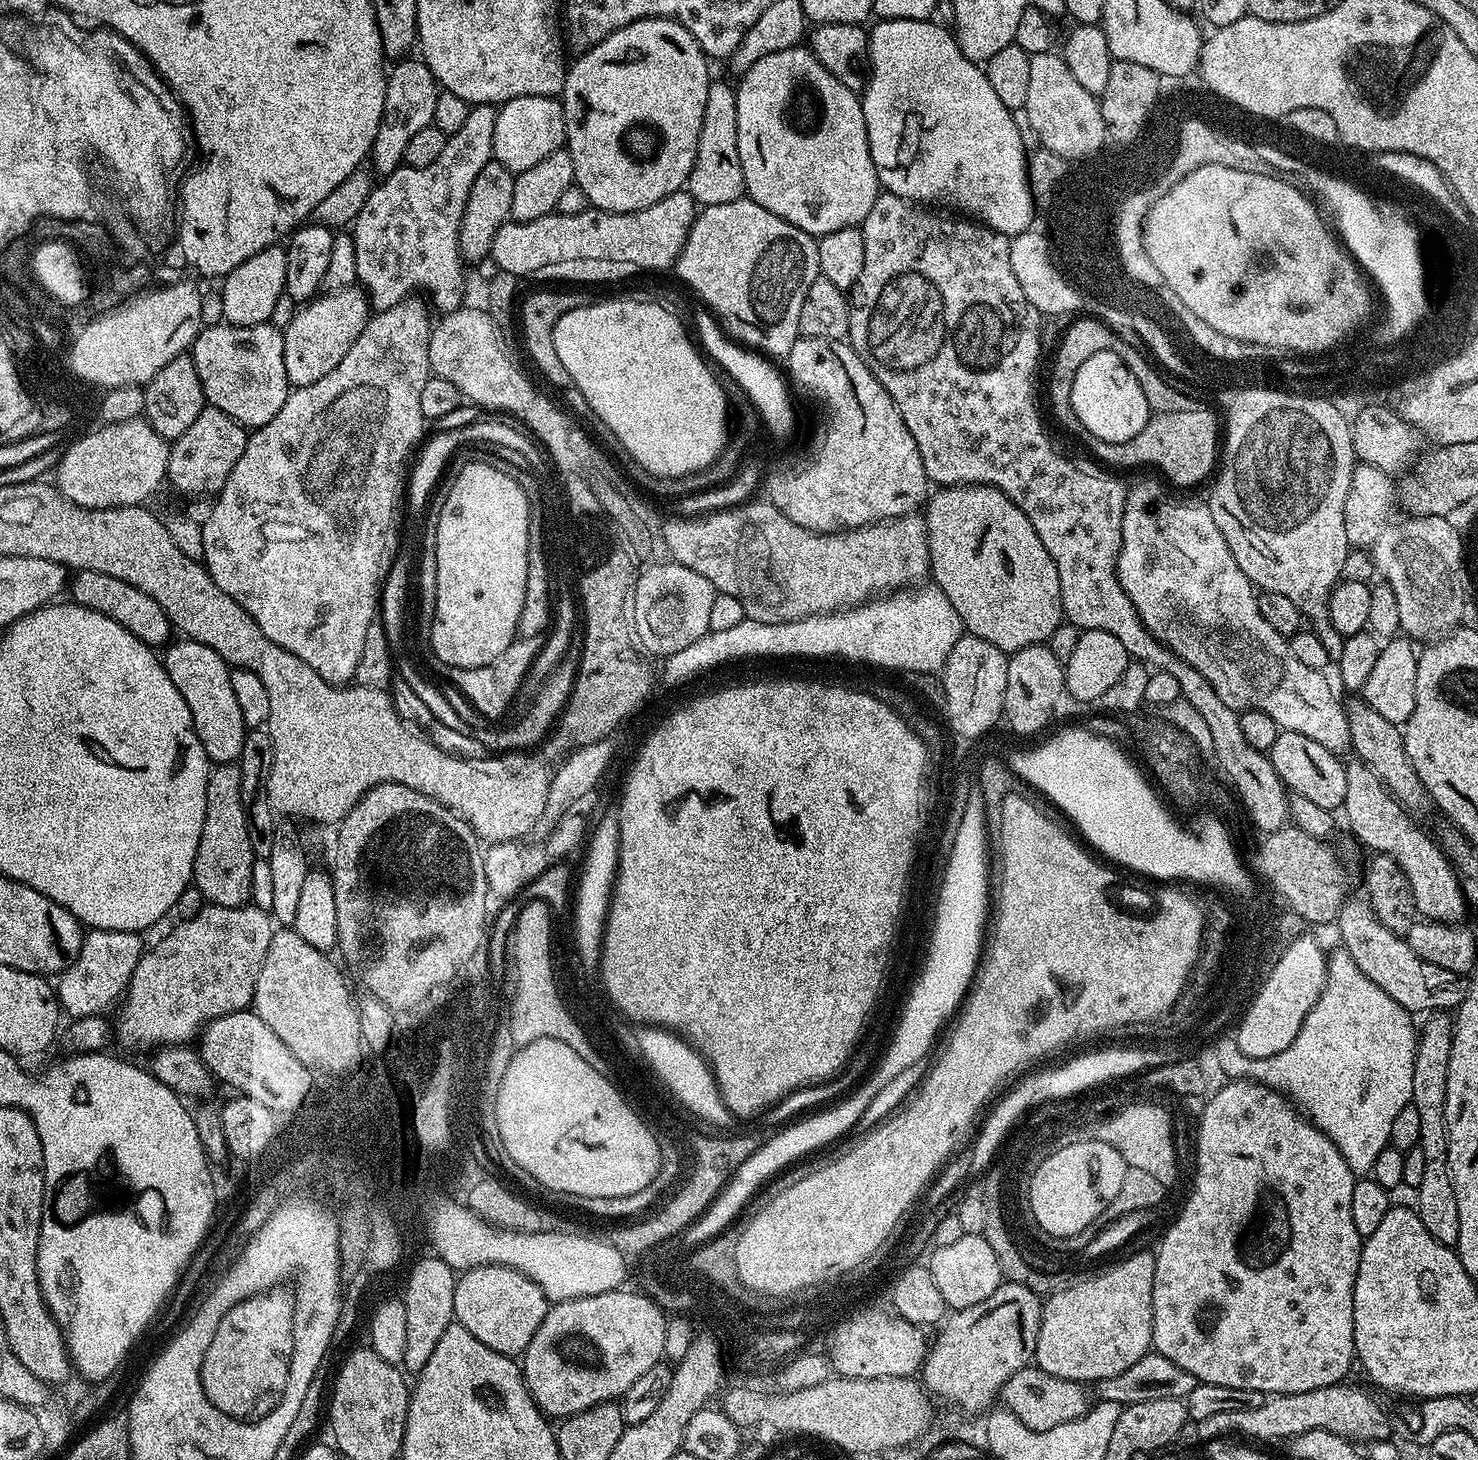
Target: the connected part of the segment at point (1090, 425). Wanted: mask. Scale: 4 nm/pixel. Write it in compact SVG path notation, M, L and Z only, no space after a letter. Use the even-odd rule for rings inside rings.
M1111 350L1098 353L1079 366L1074 374L1070 402L1089 435L1115 444L1134 438L1134 434L1148 424L1150 415L1142 386L1138 386L1134 374L1122 362L1122 358L1118 358L1118 354Z

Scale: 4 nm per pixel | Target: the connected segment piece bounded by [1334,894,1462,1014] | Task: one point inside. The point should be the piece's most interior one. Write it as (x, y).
(1386, 958)

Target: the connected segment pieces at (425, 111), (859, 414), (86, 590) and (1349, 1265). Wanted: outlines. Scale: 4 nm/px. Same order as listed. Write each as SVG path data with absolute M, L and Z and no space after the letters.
M406 58L399 61L387 75L386 98L382 106L382 122L378 126L378 134L374 138L374 146L370 153L370 168L377 177L390 175L395 168L401 167L406 150L406 142L418 134L426 126L430 126L434 118L434 105L440 91L436 79L422 60L414 61Z
M800 336L794 346L790 346L786 363L791 383L805 388L814 399L820 400L824 407L824 421L808 453L798 457L792 468L776 468L772 473L767 473L762 488L764 492L768 491L767 499L771 504L790 518L790 522L811 532L843 532L876 524L879 520L913 515L925 503L930 492L930 481L922 466L922 454L918 454L918 446L910 430L906 430L906 422L902 422L902 414L898 414L894 398L886 394L882 382L874 378L866 362L858 358L847 339Z
M86 570L76 572L70 580L70 592L72 588L71 603L81 604L90 610L98 610L106 614L106 618L114 618L118 626L130 630L142 643L149 646L164 646L173 639L174 629L168 621L168 615L150 598L150 594L142 594L130 582L122 582L122 578L110 578L110 574L98 574L98 570Z
M1232 1078L1232 1079L1229 1079L1229 1080L1228 1080L1228 1081L1227 1081L1227 1082L1224 1082L1224 1083L1228 1083L1228 1084L1224 1084L1224 1085L1222 1085L1222 1086L1221 1086L1221 1088L1220 1088L1220 1085L1219 1085L1219 1087L1217 1087L1217 1088L1216 1088L1216 1089L1215 1089L1215 1091L1213 1091L1213 1094L1212 1094L1212 1097L1211 1097L1211 1098L1210 1098L1210 1107L1208 1107L1208 1112L1207 1112L1207 1115L1206 1115L1206 1116L1205 1116L1205 1118L1204 1118L1204 1124L1203 1124L1203 1132L1202 1132L1202 1133L1201 1133L1201 1134L1200 1134L1200 1140L1199 1140L1199 1143L1198 1143L1198 1144L1197 1144L1197 1146L1195 1146L1195 1148L1194 1148L1194 1154L1196 1154L1196 1181L1194 1181L1194 1182L1193 1182L1193 1184L1192 1184L1192 1193L1190 1193L1190 1194L1189 1194L1189 1196L1188 1196L1188 1201L1186 1201L1186 1202L1185 1202L1185 1204L1184 1204L1184 1209L1182 1209L1182 1210L1181 1210L1181 1212L1180 1212L1180 1213L1178 1213L1178 1214L1177 1214L1177 1216L1176 1216L1176 1221L1174 1221L1174 1222L1173 1222L1173 1224L1172 1224L1172 1225L1170 1225L1170 1226L1169 1226L1169 1228L1168 1228L1168 1229L1166 1229L1166 1230L1165 1230L1165 1232L1164 1232L1164 1237L1162 1237L1162 1238L1161 1238L1161 1240L1160 1240L1160 1245L1158 1245L1158 1246L1157 1246L1157 1248L1154 1248L1154 1255L1155 1255L1155 1258L1156 1258L1156 1265L1155 1265L1155 1266L1154 1266L1154 1294L1153 1294L1153 1295L1152 1295L1152 1348L1153 1348L1153 1349L1155 1349L1155 1351L1156 1351L1156 1352L1157 1352L1157 1353L1160 1353L1160 1354L1161 1354L1161 1355L1163 1355L1163 1356L1165 1356L1165 1357L1166 1357L1166 1358L1168 1358L1168 1359L1169 1359L1169 1360L1170 1360L1170 1362L1174 1362L1174 1364L1175 1364L1175 1365L1176 1365L1176 1366L1180 1366L1180 1367L1181 1367L1181 1368L1182 1368L1182 1370L1186 1370L1186 1372L1187 1372L1187 1373L1188 1373L1188 1374L1192 1374L1192 1375L1193 1375L1193 1376L1194 1376L1194 1378L1195 1378L1195 1379L1196 1379L1196 1381L1197 1381L1197 1382L1199 1382L1199 1383L1202 1383L1202 1384L1213 1384L1213 1385L1214 1385L1214 1386L1234 1386L1234 1387L1236 1387L1236 1389L1237 1389L1237 1390L1258 1390L1258 1391L1259 1391L1259 1392L1263 1392L1263 1393L1264 1393L1264 1395L1265 1395L1265 1397L1268 1397L1268 1398L1271 1398L1271 1397L1274 1397L1274 1396L1285 1396L1285 1395L1286 1395L1286 1394L1306 1394L1306 1390L1318 1390L1318 1389L1319 1389L1319 1388L1325 1388L1325 1387L1326 1387L1326 1386L1330 1386L1330 1385L1331 1385L1331 1384L1339 1384L1339 1383L1341 1383L1341 1381L1343 1381L1343 1380L1344 1380L1344 1379L1345 1379L1345 1377L1347 1377L1347 1376L1344 1376L1344 1375L1346 1375L1346 1374L1347 1374L1347 1372L1348 1372L1348 1371L1350 1371L1350 1370L1351 1370L1351 1368L1352 1368L1352 1364L1353 1364L1353 1368L1354 1368L1354 1361L1355 1361L1355 1360L1356 1360L1356 1343L1355 1343L1355 1342L1354 1342L1354 1306L1353 1306L1353 1305L1352 1305L1352 1291L1353 1291L1353 1290L1354 1290L1354 1282L1355 1282L1355 1281L1356 1281L1356 1275L1357 1275L1357 1274L1358 1274L1358 1262L1359 1262L1359 1261L1360 1261L1360 1250L1361 1250L1361 1247L1362 1247L1362 1237L1361 1237L1361 1236L1360 1236L1360 1235L1359 1235L1359 1234L1358 1234L1358 1230L1354 1230L1354 1218L1350 1218L1350 1198L1351 1198L1351 1197L1353 1197L1353 1195L1354 1195L1354 1186L1355 1186L1355 1185L1356 1185L1356 1182L1357 1182L1357 1179L1358 1179L1358 1176L1357 1176L1357 1173L1355 1173L1355 1172L1352 1172L1352 1171L1351 1171L1351 1170L1350 1170L1350 1166L1349 1166L1349 1165L1348 1165L1348 1160L1347 1160L1347 1158L1346 1158L1346 1157L1344 1157L1344 1155L1343 1155L1343 1154L1341 1154L1341 1152L1340 1152L1340 1151L1338 1151L1338 1150L1337 1150L1337 1149L1336 1149L1336 1147L1335 1147L1335 1146L1334 1146L1334 1142L1330 1142L1330 1138L1329 1138L1329 1137L1328 1137L1328 1135L1326 1135L1326 1134L1325 1134L1325 1132L1323 1132L1323 1131L1322 1131L1322 1130L1318 1130L1318 1129L1317 1129L1317 1128L1316 1128L1316 1126L1315 1126L1315 1124L1313 1124L1313 1123L1312 1123L1312 1121L1311 1121L1311 1120L1309 1120L1309 1119L1307 1119L1307 1118L1302 1118L1302 1116L1301 1116L1301 1113L1300 1113L1300 1112L1299 1112L1299 1111L1298 1111L1298 1109L1297 1109L1297 1107L1296 1107L1296 1105L1295 1105L1295 1104L1293 1104L1293 1103L1292 1103L1292 1101L1291 1101L1291 1100L1289 1100L1289 1099L1288 1099L1288 1097L1287 1097L1287 1096L1285 1096L1285 1095L1284 1095L1284 1093L1283 1093L1283 1092L1276 1092L1276 1091L1275 1091L1275 1090L1273 1090L1273 1089L1272 1089L1272 1088L1267 1088L1267 1086L1265 1086L1265 1084L1258 1084L1258 1083L1256 1083L1256 1081L1254 1081L1254 1080L1246 1080L1246 1079L1243 1079L1243 1078Z

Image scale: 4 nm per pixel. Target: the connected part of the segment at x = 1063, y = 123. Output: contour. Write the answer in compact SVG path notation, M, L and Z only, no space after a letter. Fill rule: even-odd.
M1055 51L1038 53L1030 62L1030 87L1026 93L1023 115L1028 115L1028 124L1032 132L1041 140L1040 144L1057 157L1069 162L1080 162L1092 158L1106 141L1106 129L1100 101L1090 94L1070 74L1070 66L1066 66L1063 55Z

